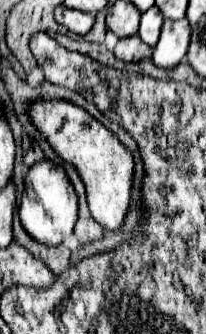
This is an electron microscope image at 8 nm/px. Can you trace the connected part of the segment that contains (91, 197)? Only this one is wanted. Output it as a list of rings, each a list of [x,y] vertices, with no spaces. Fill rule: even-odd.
[[[34,100],[28,104],[26,114],[30,122],[40,130],[52,150],[68,164],[76,168],[80,174],[86,200],[92,218],[108,230],[118,230],[124,222],[128,204],[130,204],[130,190],[132,190],[132,154],[118,142],[118,138],[96,122],[84,108],[70,104],[66,100]]]

